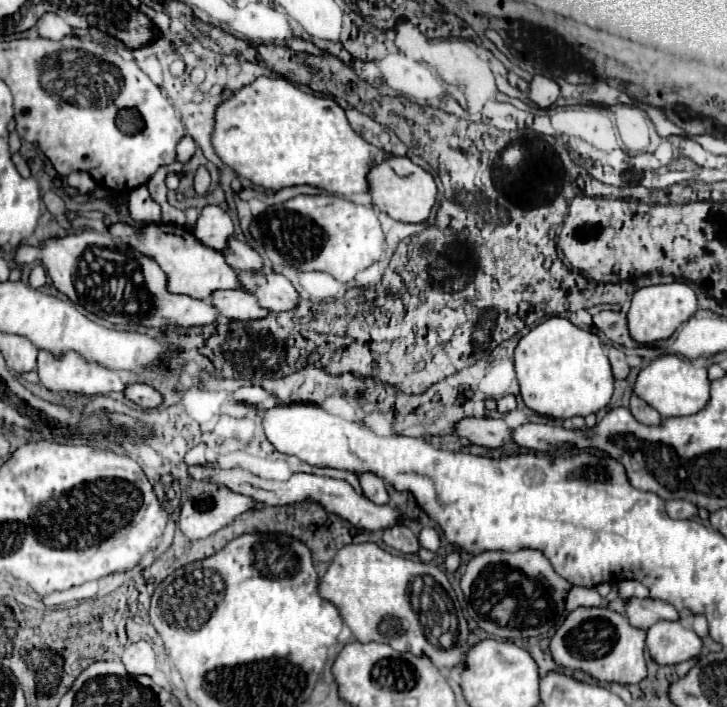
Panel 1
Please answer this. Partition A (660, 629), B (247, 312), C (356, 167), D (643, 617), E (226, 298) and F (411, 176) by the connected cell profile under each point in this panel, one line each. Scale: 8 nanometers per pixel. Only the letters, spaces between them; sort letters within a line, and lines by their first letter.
A
B E
C
D
F

